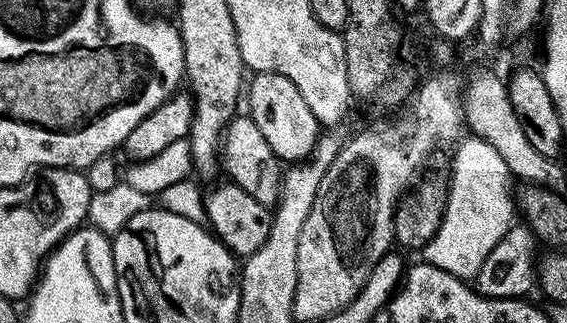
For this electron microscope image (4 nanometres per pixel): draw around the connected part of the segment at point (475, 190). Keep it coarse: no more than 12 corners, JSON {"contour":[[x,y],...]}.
{"contour":[[469,135],[453,151],[428,264],[473,279],[514,224],[507,163]]}

